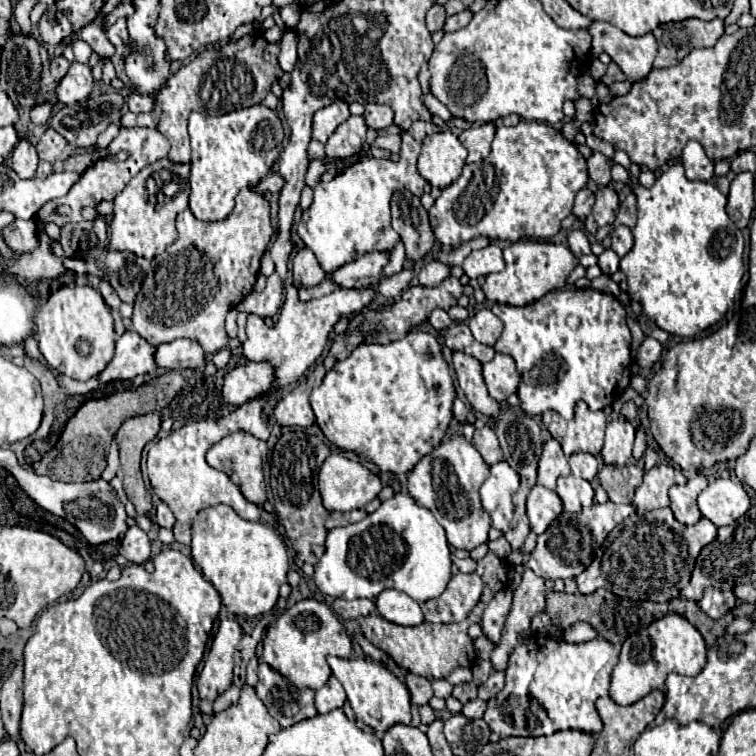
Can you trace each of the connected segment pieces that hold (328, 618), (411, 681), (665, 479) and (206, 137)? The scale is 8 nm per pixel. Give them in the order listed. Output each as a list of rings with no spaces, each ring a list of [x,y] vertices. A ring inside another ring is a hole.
[[[314,598],[296,602],[266,630],[262,660],[278,670],[284,678],[288,678],[296,688],[318,690],[322,684],[326,684],[330,678],[330,666],[326,662],[328,654],[350,658],[352,638],[346,634],[334,612],[324,602],[318,602]]]
[[[408,672],[408,674],[406,674],[406,686],[408,686],[408,692],[410,692],[412,712],[416,714],[418,708],[422,708],[424,704],[428,704],[430,698],[434,696],[432,686],[430,686],[430,680],[424,678],[424,676],[418,676],[418,674]]]
[[[658,464],[652,470],[644,472],[644,482],[638,486],[632,504],[636,506],[640,516],[656,508],[670,506],[668,488],[686,482],[687,478],[680,469],[676,469],[671,464]]]
[[[254,104],[222,116],[192,112],[188,134],[192,146],[190,210],[204,222],[220,222],[232,214],[236,194],[250,184],[258,184],[268,174],[280,156],[278,146],[284,138],[280,118],[264,104]]]

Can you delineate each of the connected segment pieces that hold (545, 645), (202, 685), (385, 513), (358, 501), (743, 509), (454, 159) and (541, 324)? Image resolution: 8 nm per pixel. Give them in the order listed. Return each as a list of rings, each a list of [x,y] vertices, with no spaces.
[[[539,636],[522,642],[510,656],[510,664],[506,670],[506,686],[488,700],[488,708],[484,712],[486,724],[500,738],[549,736],[557,732],[555,728],[576,728],[588,734],[598,734],[602,730],[602,720],[594,702],[600,696],[608,696],[611,674],[614,666],[618,664],[619,652],[620,645],[610,644],[604,638],[570,644],[566,640]]]
[[[226,618],[220,622],[218,632],[208,650],[204,668],[196,680],[201,699],[214,700],[216,696],[220,696],[224,690],[232,686],[234,652],[242,636],[244,636],[242,626],[236,620]]]
[[[396,492],[390,500],[384,500],[380,508],[368,514],[362,522],[334,528],[326,538],[326,552],[314,566],[314,582],[320,592],[332,598],[370,598],[374,600],[382,590],[394,588],[406,592],[418,604],[424,604],[430,598],[438,598],[450,580],[450,548],[446,542],[444,528],[438,524],[434,514],[428,508],[418,506],[408,492]]]
[[[330,454],[318,474],[318,488],[324,500],[324,508],[328,512],[348,512],[348,510],[362,510],[370,500],[378,496],[382,490],[382,482],[376,474],[372,474],[362,464],[342,456],[342,454]]]
[[[714,480],[698,496],[698,508],[716,526],[730,526],[734,520],[742,518],[750,508],[750,496],[746,494],[742,482]]]
[[[446,130],[446,132],[430,134],[424,138],[418,156],[418,172],[432,186],[446,188],[460,176],[466,156],[468,150],[452,132]]]
[[[568,288],[548,292],[538,302],[532,302],[522,308],[494,304],[492,312],[504,322],[504,332],[494,344],[494,348],[496,352],[508,352],[516,360],[520,372],[518,398],[528,414],[556,410],[566,420],[570,420],[574,404],[578,400],[584,400],[590,406],[590,410],[602,410],[610,406],[618,396],[622,396],[628,388],[632,334],[624,322],[626,312],[616,298],[600,294],[594,288]]]

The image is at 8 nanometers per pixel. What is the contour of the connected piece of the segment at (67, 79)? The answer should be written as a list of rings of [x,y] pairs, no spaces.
[[[72,62],[66,76],[58,82],[58,102],[62,104],[78,104],[86,100],[94,90],[92,68],[82,62]]]

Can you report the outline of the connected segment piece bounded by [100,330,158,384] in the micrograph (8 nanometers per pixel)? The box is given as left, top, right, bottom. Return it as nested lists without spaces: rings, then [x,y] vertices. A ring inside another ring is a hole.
[[[126,330],[116,340],[116,354],[100,374],[100,380],[104,384],[112,380],[132,380],[138,374],[150,374],[154,370],[158,370],[158,364],[154,364],[154,346],[138,336],[138,332]]]

